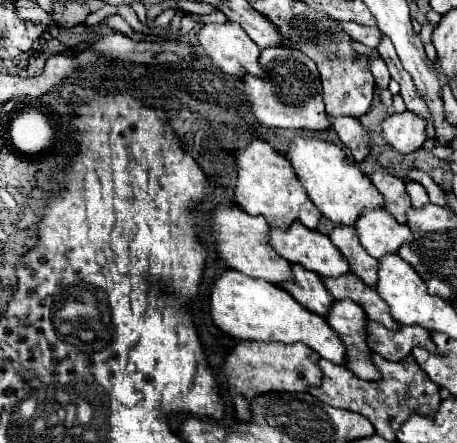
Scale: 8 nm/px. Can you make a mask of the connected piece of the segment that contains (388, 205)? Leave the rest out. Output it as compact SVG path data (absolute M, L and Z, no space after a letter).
M376 171L368 177L376 185L380 195L384 197L384 209L390 215L394 215L394 219L398 223L406 223L406 211L408 211L408 207L412 207L412 203L408 203L408 193L406 193L404 181L390 173L384 173L384 171Z

